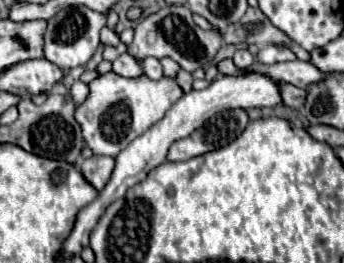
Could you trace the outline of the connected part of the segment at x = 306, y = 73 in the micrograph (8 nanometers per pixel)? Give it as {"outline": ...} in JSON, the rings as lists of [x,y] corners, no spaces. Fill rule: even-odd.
{"outline":[[[301,60],[281,62],[281,64],[273,64],[273,66],[257,66],[257,62],[255,62],[247,70],[269,70],[269,74],[277,74],[277,78],[281,78],[281,82],[291,82],[301,88],[307,88],[309,84],[315,84],[327,76],[313,62],[301,62]]]}

